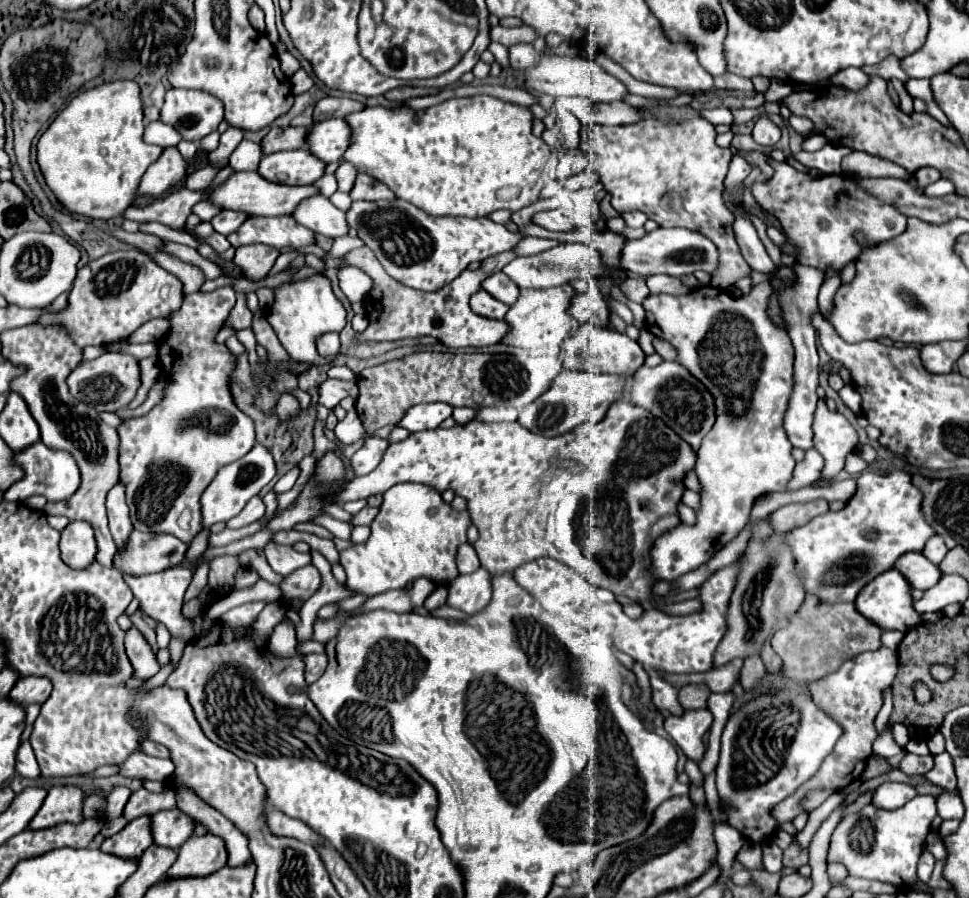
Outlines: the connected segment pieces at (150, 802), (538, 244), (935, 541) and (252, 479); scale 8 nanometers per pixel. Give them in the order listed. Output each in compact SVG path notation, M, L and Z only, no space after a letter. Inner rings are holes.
M139 789L139 791L133 791L125 809L123 809L123 817L127 821L135 819L135 817L141 817L141 815L153 815L157 811L163 811L163 809L169 809L169 807L175 807L176 797L173 790L167 790L162 793L152 793L146 789Z
M527 237L525 241L521 241L521 245L517 245L517 255L533 255L533 253L539 253L539 251L545 251L545 249L551 249L559 245L557 241L551 241L551 239L535 239L535 237Z
M933 535L927 541L923 553L925 553L925 557L929 557L929 561L933 561L935 565L939 565L943 561L943 557L947 555L947 547L945 547L945 543L943 543L943 539L939 535Z
M255 445L245 457L241 457L237 463L229 463L225 467L221 467L217 471L217 475L213 477L213 481L209 483L209 487L205 489L205 493L201 495L201 505L203 505L203 527L211 527L215 523L221 521L229 521L235 515L241 513L241 509L247 505L247 501L255 495L259 495L259 491L275 477L275 463L271 453L261 447Z

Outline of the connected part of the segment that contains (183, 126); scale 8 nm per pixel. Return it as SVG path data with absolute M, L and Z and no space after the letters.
M169 89L165 93L165 105L161 109L161 121L173 125L183 139L197 143L201 137L217 131L217 125L223 121L223 105L217 97L205 91L195 89Z

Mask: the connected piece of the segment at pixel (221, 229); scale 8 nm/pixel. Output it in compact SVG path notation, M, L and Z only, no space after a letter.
M223 209L217 217L213 217L211 225L217 233L221 235L229 235L233 231L237 231L237 227L249 217L249 213L243 213L243 211L229 211L229 209Z

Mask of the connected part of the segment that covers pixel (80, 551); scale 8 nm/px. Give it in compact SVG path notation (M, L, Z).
M71 521L61 533L61 559L73 569L91 565L95 547L93 527L87 521Z

